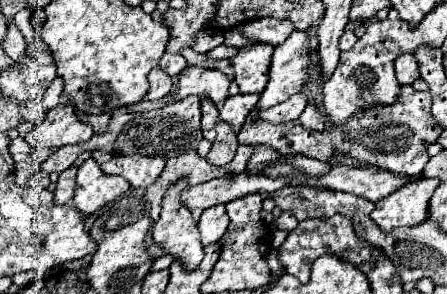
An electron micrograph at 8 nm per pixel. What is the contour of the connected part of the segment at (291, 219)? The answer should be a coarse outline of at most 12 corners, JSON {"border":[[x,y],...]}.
{"border":[[291,212],[275,220],[275,226],[287,232],[295,230],[297,218]]}

